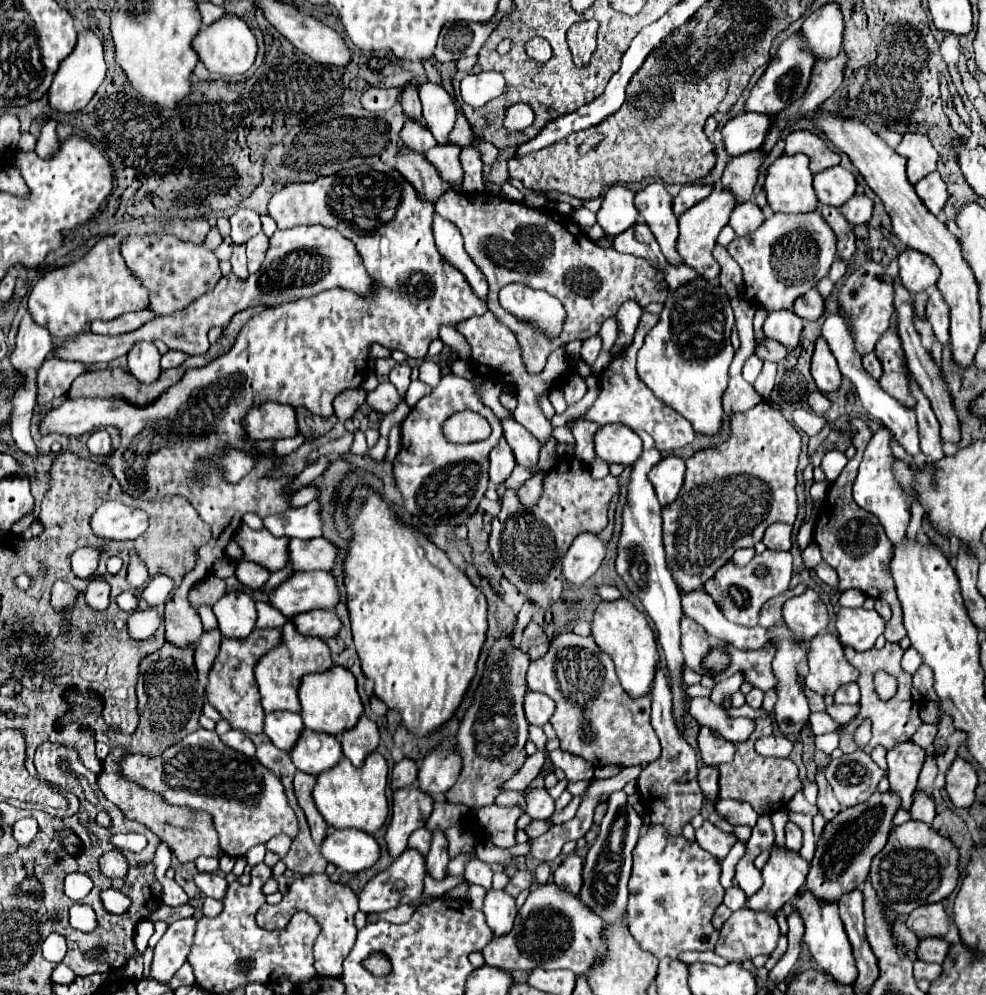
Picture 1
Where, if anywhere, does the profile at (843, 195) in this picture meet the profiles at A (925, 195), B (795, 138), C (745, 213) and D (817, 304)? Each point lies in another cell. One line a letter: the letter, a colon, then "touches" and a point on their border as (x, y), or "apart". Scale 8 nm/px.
A: apart
B: touches (826, 169)
C: apart
D: apart

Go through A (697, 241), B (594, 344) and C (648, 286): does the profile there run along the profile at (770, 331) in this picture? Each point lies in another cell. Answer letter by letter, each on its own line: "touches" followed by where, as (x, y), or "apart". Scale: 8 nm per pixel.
A: apart
B: apart
C: apart

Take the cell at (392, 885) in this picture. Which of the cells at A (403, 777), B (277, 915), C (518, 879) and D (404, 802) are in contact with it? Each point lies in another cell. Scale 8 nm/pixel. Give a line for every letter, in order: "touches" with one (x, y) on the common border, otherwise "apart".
A: apart
B: touches (358, 902)
C: apart
D: touches (400, 853)

